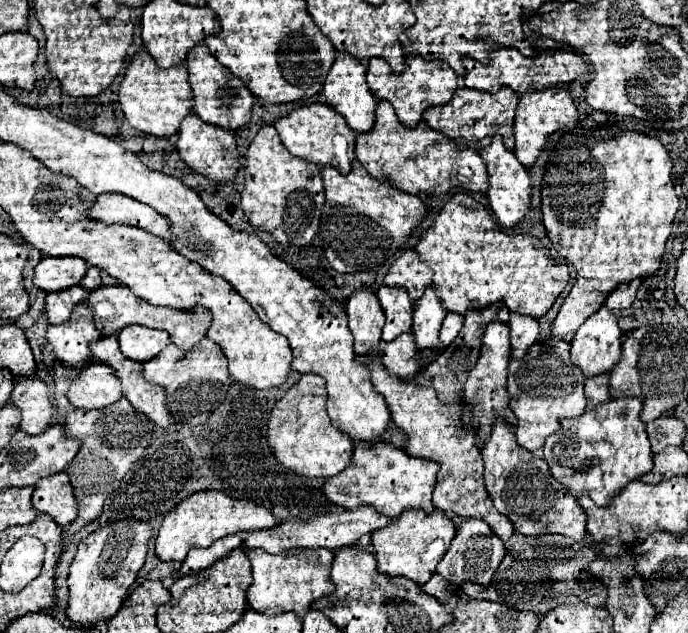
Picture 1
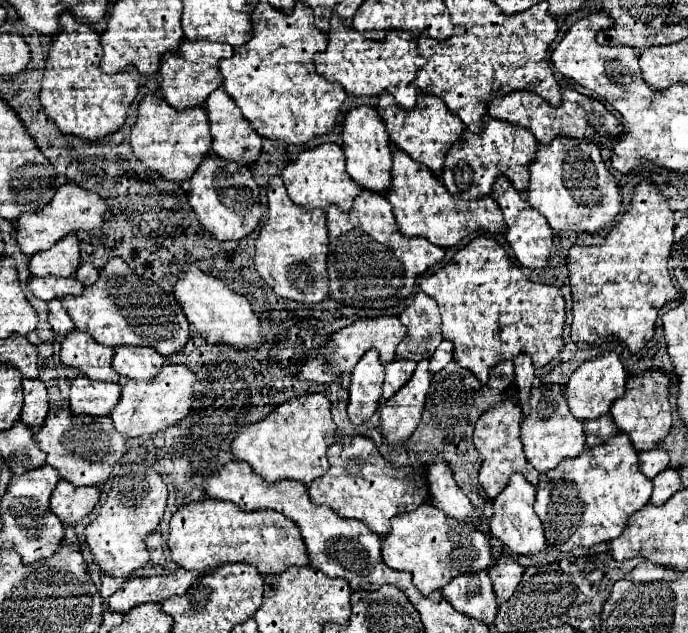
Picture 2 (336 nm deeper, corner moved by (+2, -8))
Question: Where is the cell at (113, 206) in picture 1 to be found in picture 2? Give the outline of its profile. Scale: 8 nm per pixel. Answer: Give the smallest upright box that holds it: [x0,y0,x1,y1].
[16,184,112,256]

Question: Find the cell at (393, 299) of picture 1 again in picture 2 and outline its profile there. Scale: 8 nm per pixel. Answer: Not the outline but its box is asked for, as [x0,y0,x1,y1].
[298,316,406,384]

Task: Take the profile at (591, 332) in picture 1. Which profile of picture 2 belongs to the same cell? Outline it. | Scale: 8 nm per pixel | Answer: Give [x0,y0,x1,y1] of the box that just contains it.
[564,352,626,422]

